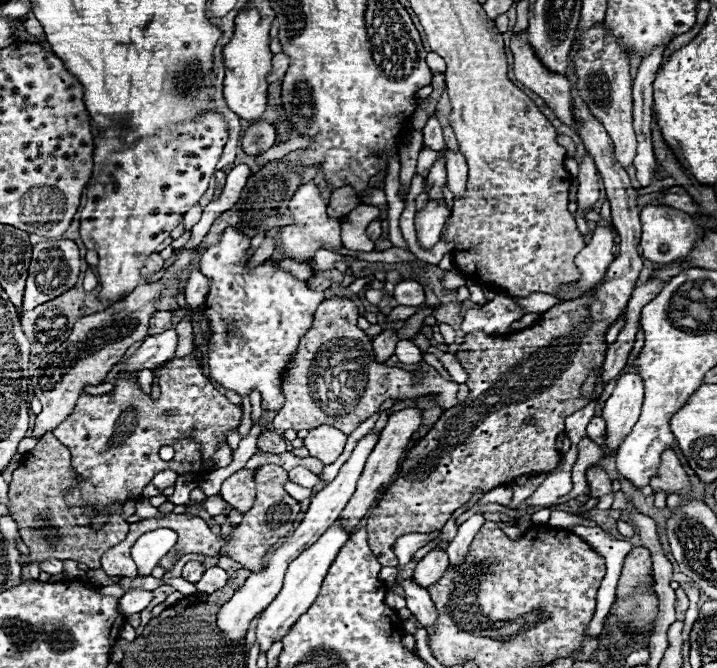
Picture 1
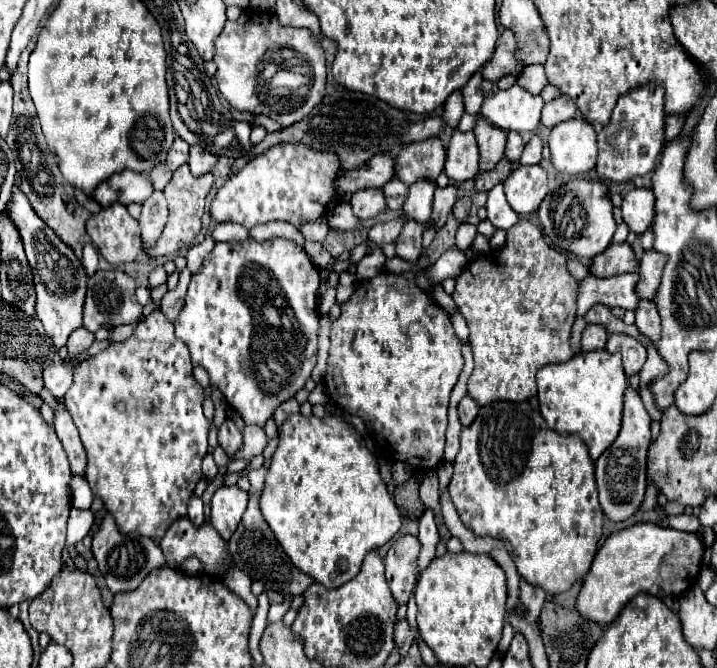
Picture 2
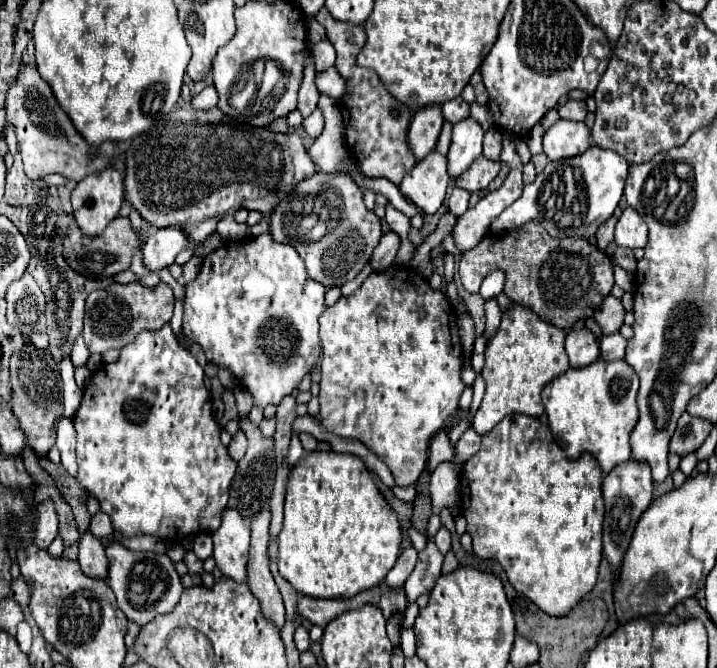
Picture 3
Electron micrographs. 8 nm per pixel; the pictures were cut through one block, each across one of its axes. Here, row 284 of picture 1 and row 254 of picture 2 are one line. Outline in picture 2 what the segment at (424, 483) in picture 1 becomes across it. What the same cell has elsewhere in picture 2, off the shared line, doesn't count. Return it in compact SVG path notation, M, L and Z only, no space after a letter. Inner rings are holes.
M628 242L610 244L602 254L594 256L590 264L590 274L598 278L610 278L624 272L634 272L638 266L636 254Z

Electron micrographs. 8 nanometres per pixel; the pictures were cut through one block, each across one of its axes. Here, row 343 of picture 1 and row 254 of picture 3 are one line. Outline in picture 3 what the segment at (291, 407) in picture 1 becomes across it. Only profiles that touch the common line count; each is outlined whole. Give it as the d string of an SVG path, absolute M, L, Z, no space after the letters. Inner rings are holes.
M316 170L314 176L302 180L296 190L292 190L284 200L280 200L278 208L274 208L274 214L270 216L270 234L274 236L274 240L290 244L306 262L308 274L326 288L342 286L354 280L356 274L364 268L364 264L370 260L372 250L376 248L382 236L378 216L364 206L362 192L358 192L358 186L350 180L350 176L342 176L342 172L338 170L330 174Z

